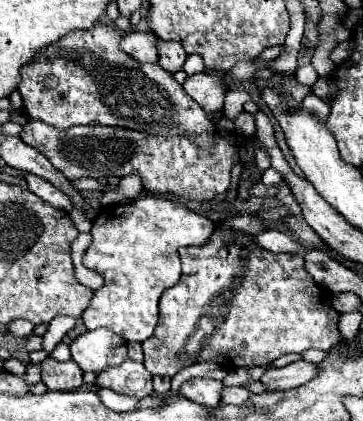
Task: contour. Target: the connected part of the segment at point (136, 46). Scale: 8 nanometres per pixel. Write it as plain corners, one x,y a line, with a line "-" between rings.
132,31
122,37
122,49
144,63
158,63
158,37
152,31

